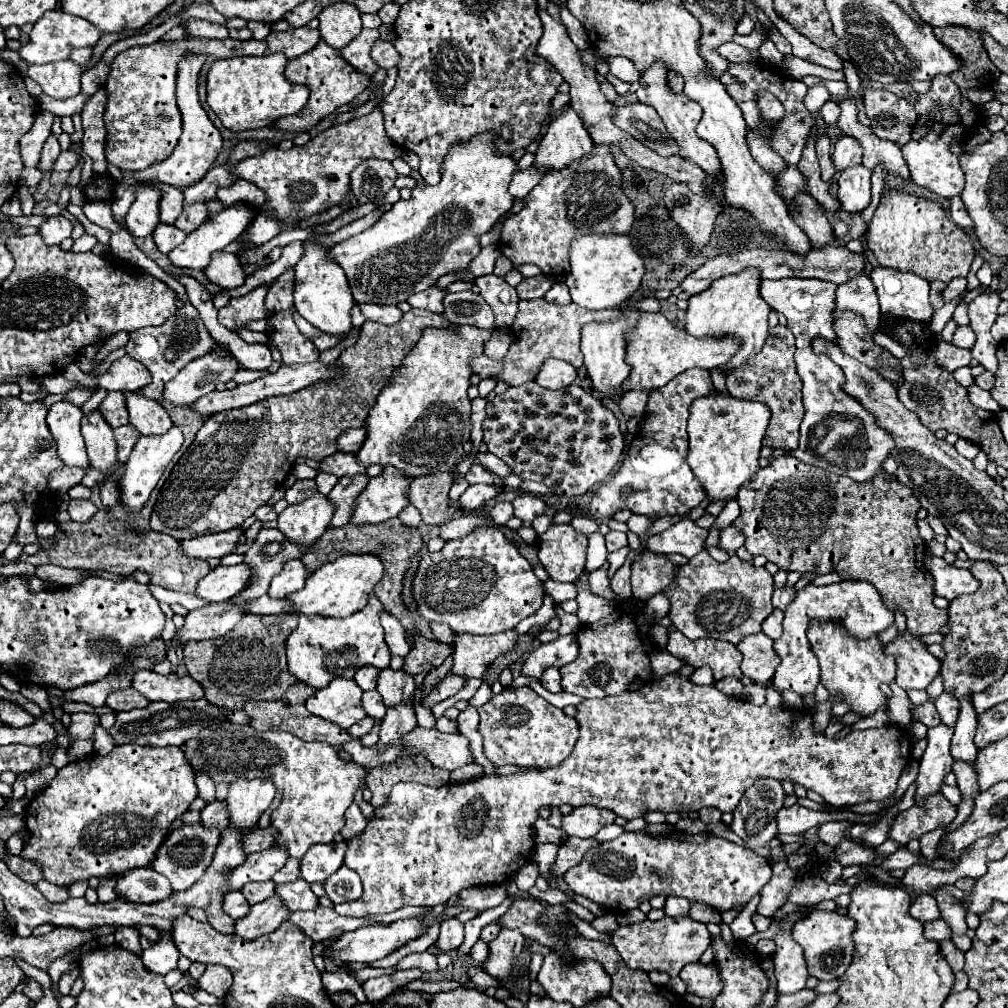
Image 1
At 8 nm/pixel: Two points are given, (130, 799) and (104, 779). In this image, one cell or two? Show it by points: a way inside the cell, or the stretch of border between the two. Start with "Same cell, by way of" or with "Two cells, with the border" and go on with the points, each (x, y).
Same cell, by way of (117, 789)

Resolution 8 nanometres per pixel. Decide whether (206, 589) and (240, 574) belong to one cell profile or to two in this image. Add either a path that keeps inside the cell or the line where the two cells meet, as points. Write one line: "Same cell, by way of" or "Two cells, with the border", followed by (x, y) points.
Same cell, by way of (223, 580)

